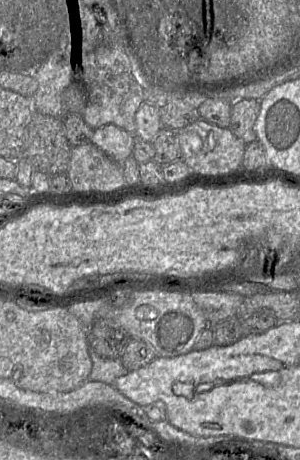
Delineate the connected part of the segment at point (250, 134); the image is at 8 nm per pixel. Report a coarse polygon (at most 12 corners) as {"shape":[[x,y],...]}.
{"shape":[[260,100],[232,104],[230,130],[248,144],[257,140]]}

